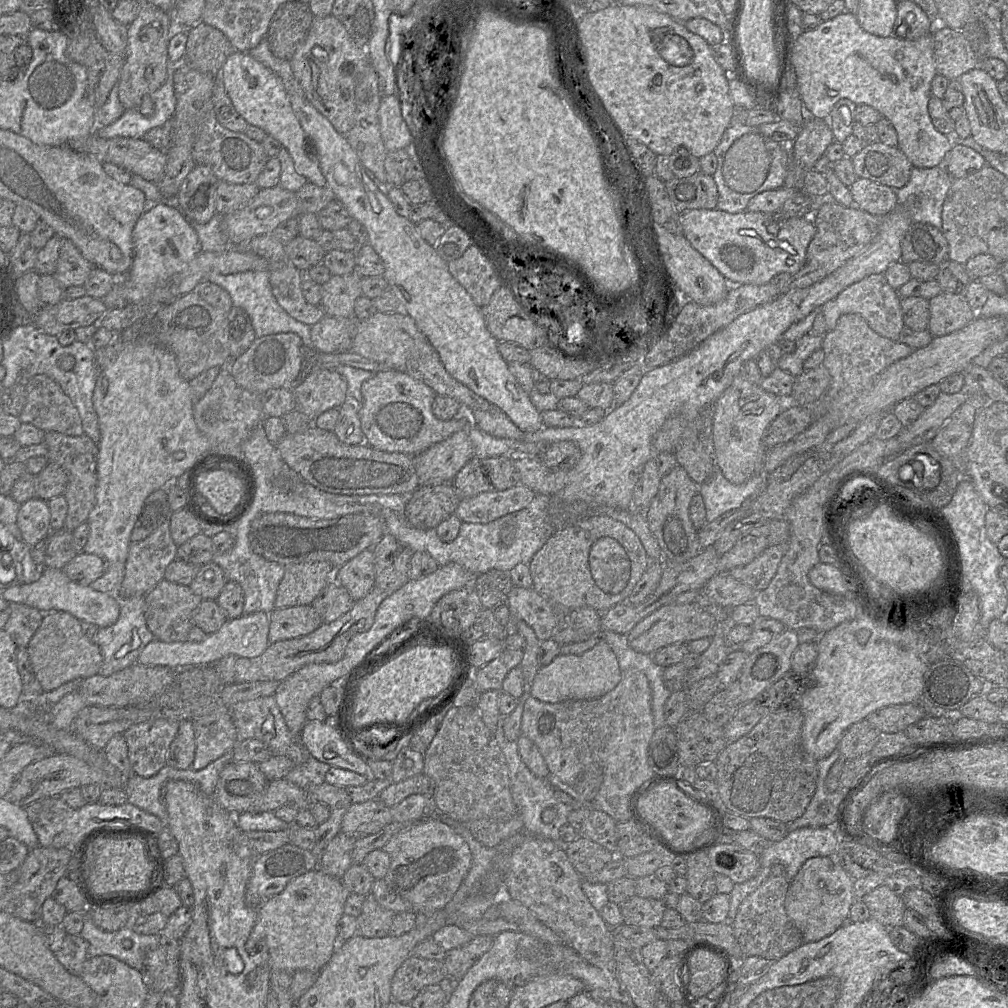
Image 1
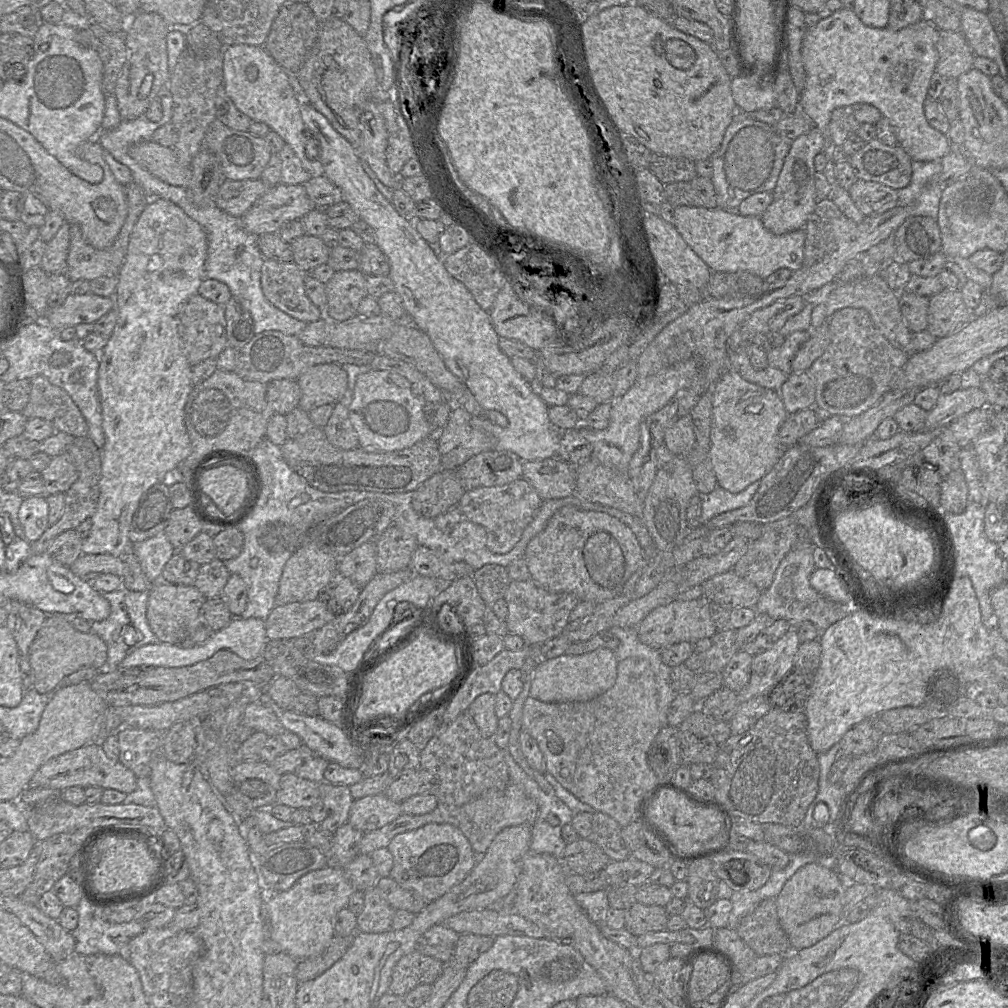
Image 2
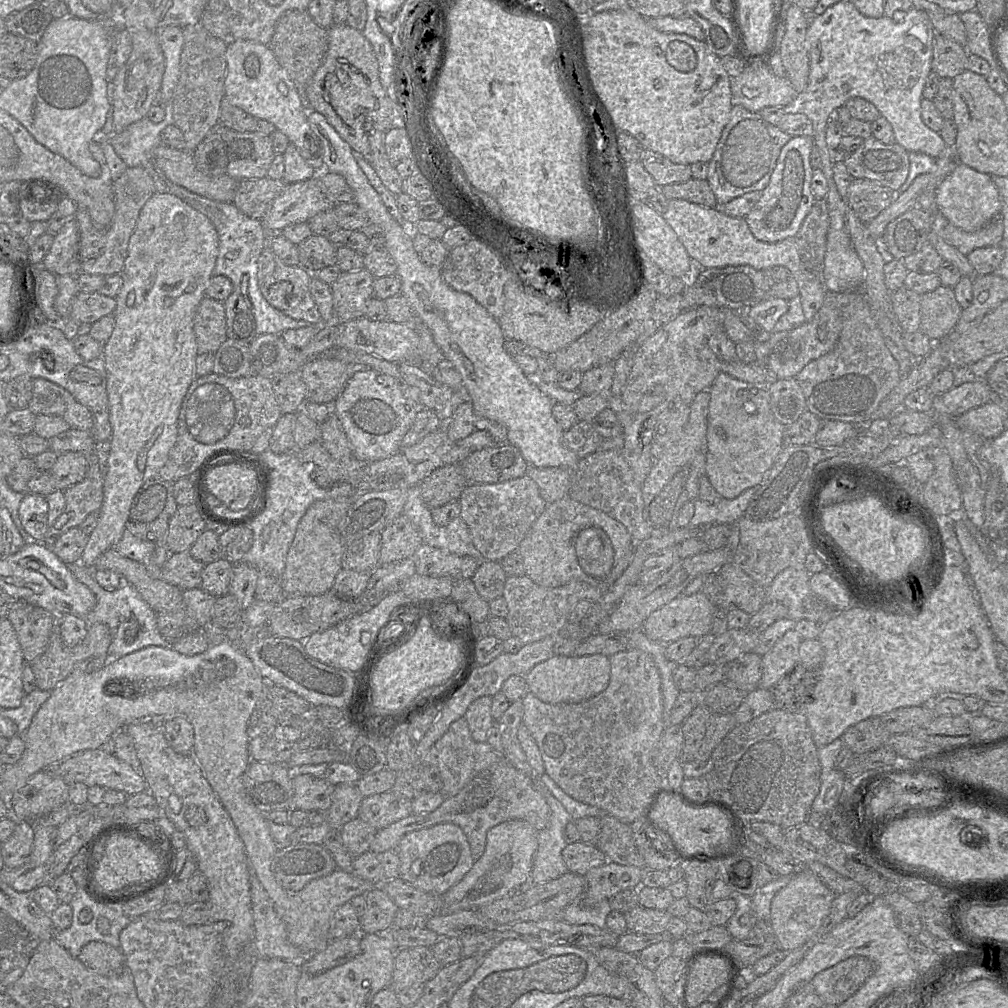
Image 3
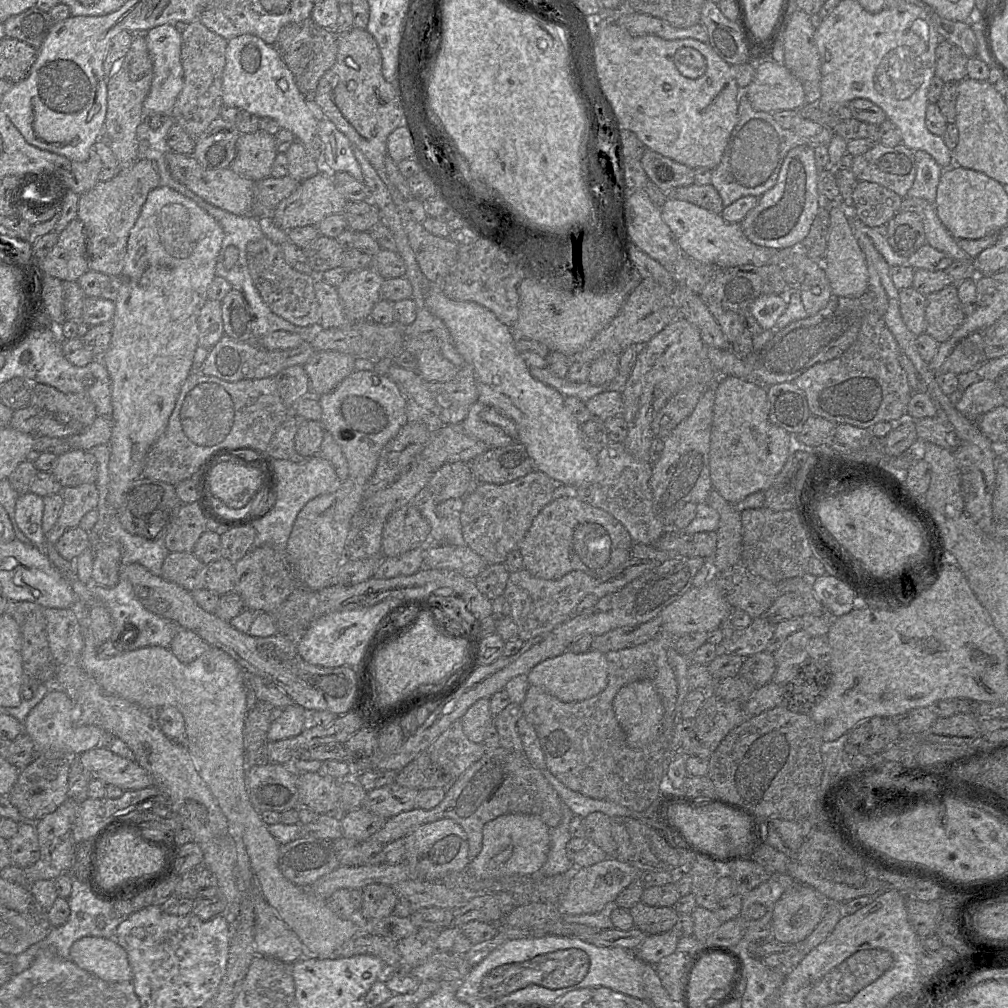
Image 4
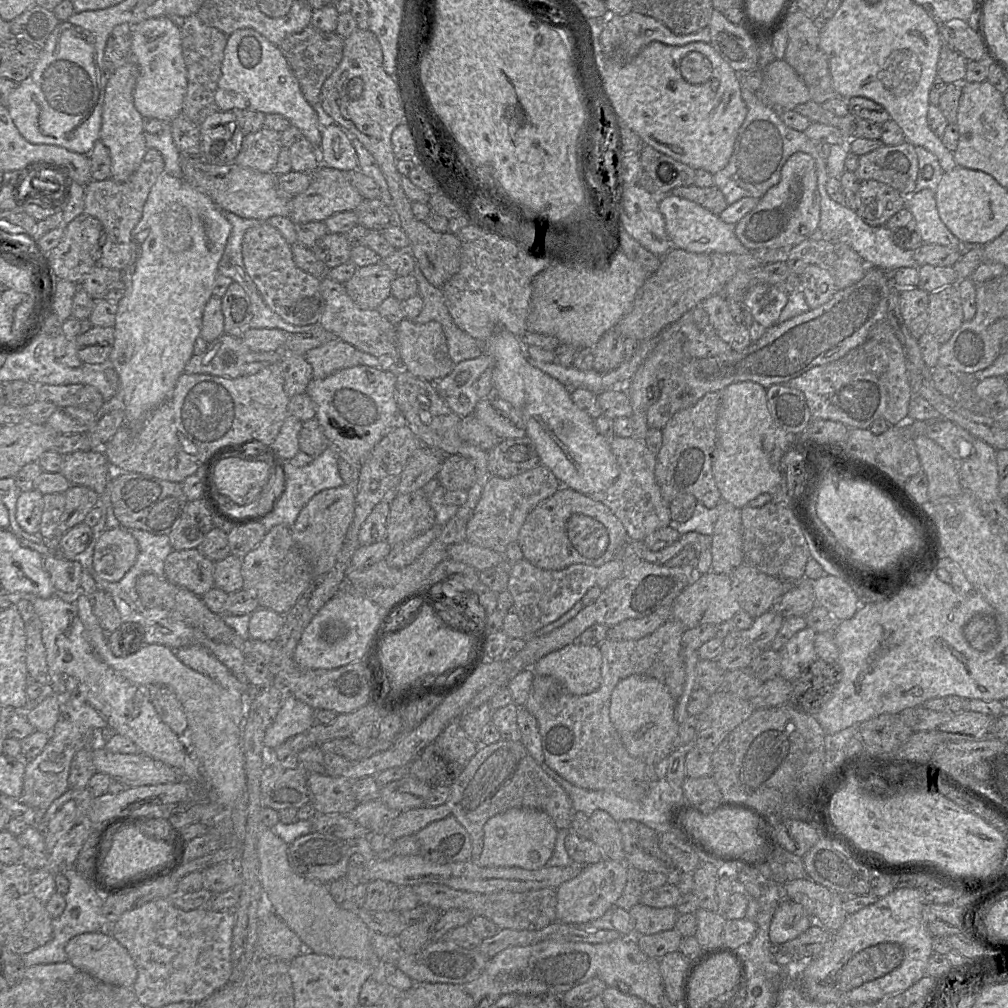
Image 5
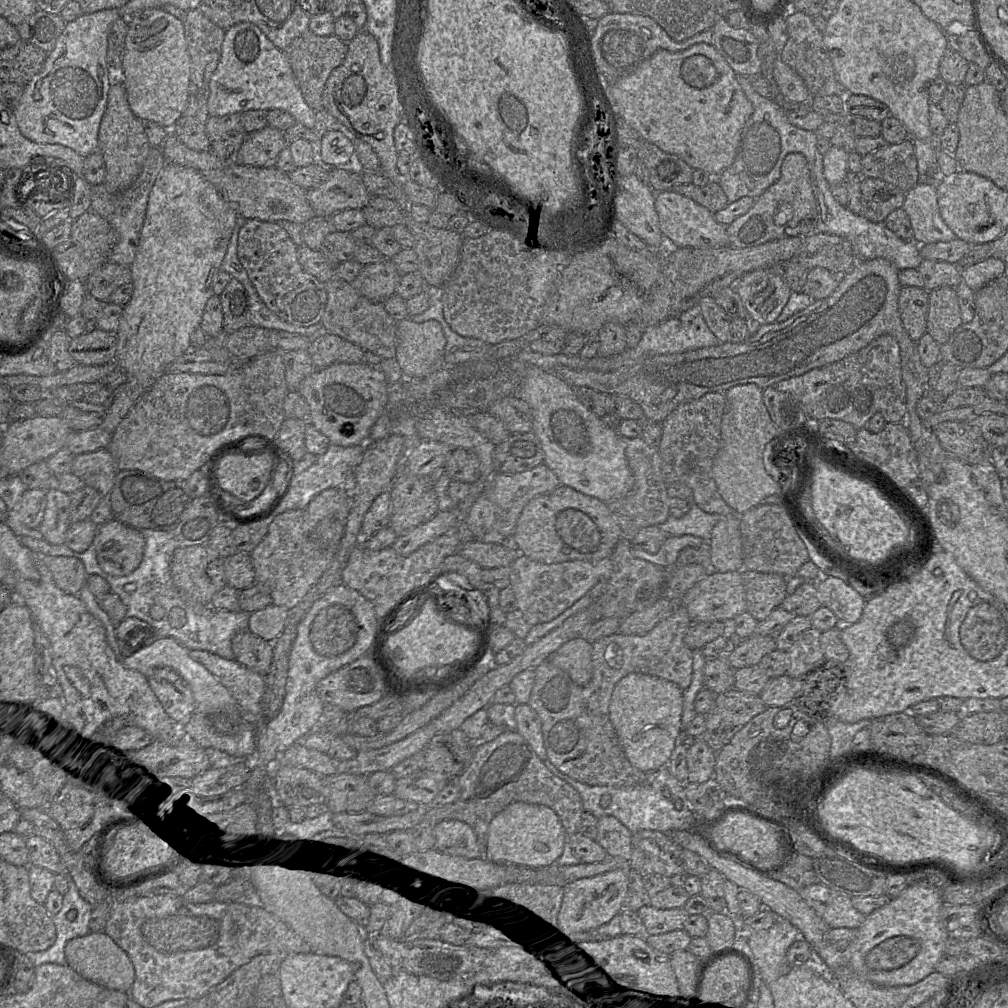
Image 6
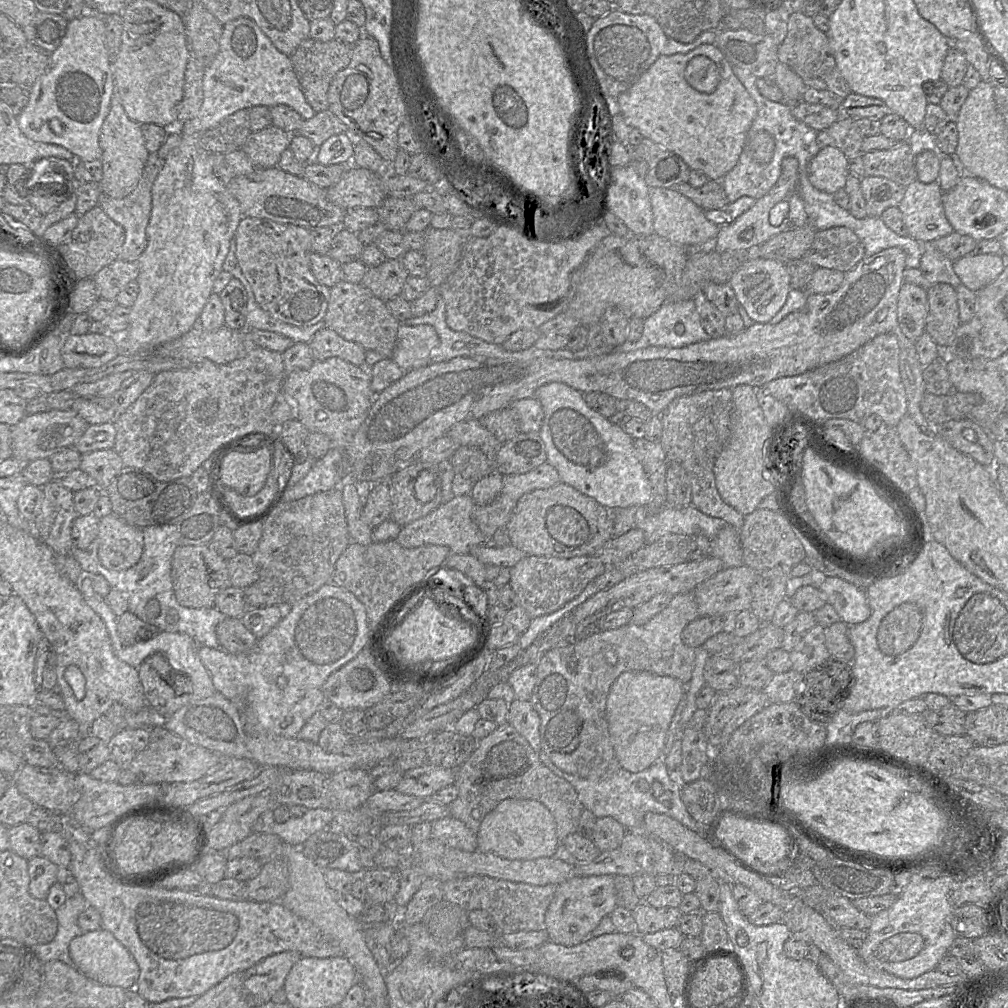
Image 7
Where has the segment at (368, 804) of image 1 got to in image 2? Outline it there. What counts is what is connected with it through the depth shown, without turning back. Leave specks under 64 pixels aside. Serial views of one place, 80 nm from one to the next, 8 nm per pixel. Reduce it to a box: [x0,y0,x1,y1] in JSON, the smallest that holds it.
[348,793,402,833]

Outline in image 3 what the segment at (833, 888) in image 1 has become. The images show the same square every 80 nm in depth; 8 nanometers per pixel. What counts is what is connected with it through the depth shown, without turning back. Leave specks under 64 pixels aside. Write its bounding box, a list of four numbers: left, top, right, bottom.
[770,869,835,952]

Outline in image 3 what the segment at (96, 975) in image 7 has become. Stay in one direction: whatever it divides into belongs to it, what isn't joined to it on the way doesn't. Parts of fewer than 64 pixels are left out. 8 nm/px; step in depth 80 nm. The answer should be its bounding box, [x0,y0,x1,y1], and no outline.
[77,942,125,976]

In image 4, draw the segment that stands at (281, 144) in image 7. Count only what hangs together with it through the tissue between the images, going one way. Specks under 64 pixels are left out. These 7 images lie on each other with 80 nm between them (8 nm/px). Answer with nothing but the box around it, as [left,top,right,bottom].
[230,129,277,182]

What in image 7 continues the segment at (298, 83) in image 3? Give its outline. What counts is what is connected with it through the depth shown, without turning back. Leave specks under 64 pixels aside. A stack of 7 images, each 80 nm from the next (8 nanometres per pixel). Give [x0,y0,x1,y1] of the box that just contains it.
[290,38,351,112]

